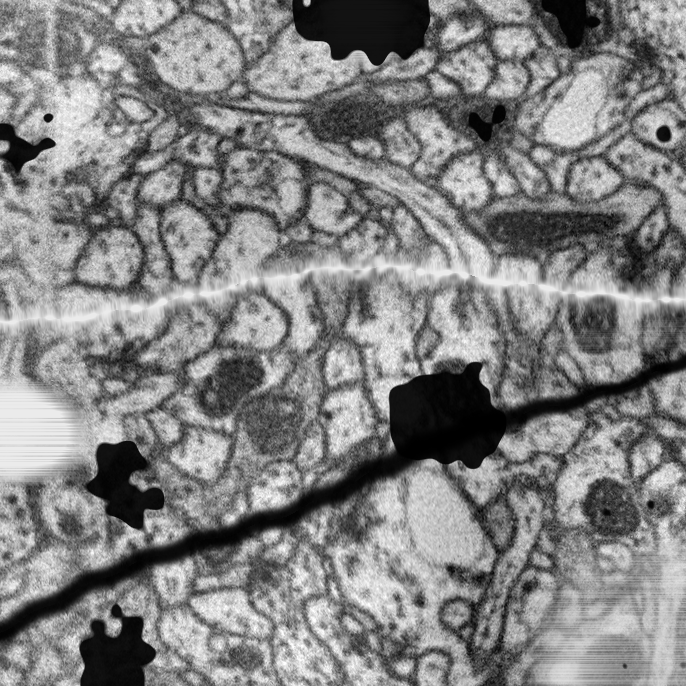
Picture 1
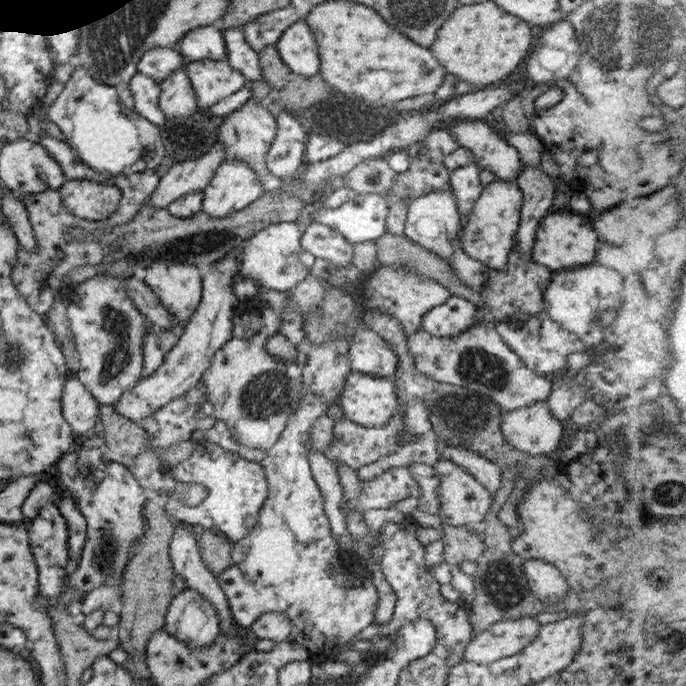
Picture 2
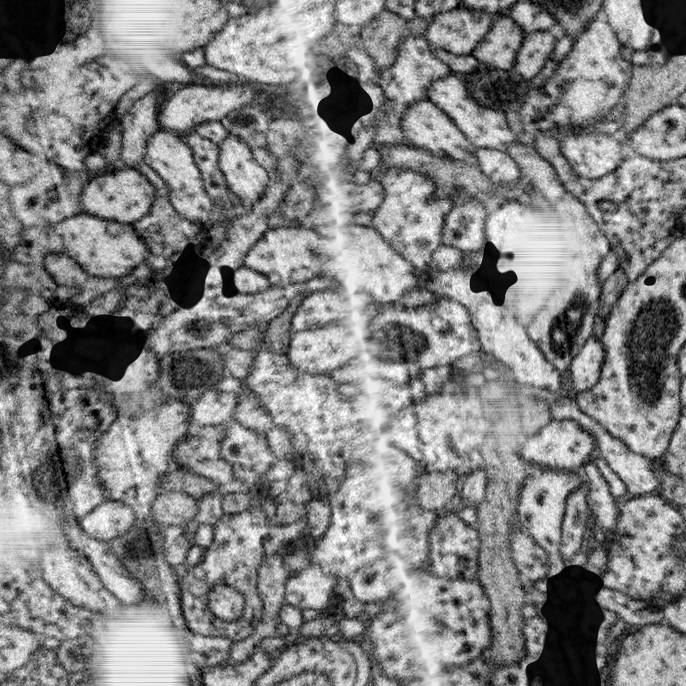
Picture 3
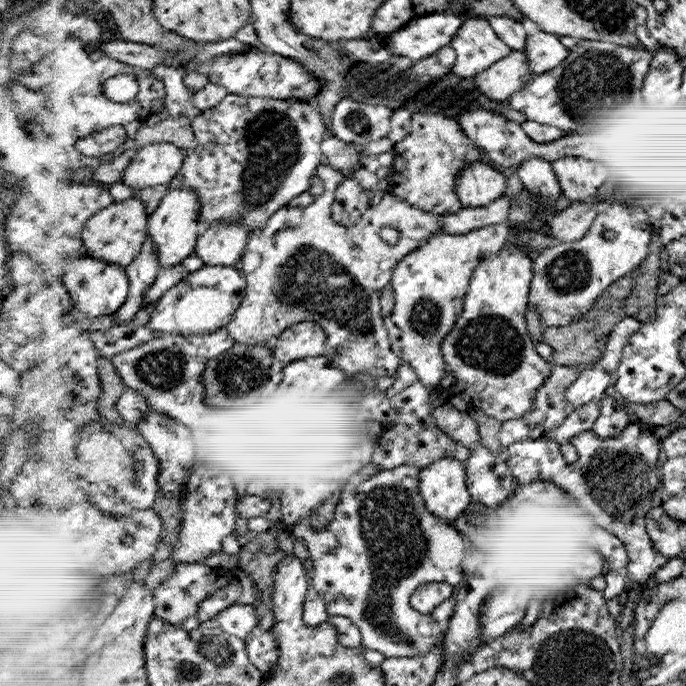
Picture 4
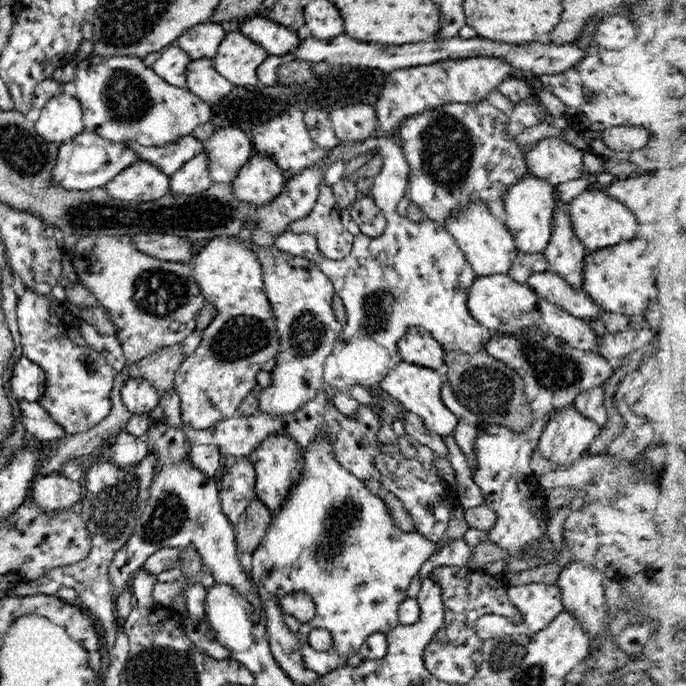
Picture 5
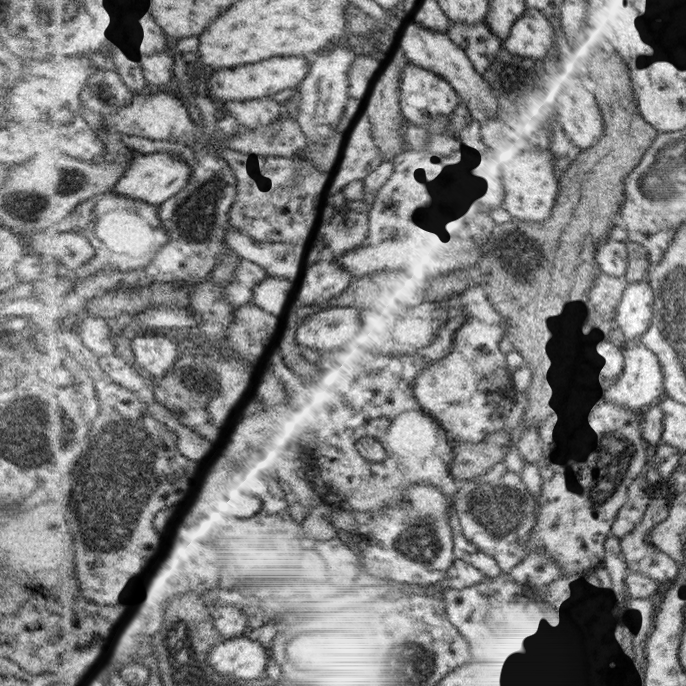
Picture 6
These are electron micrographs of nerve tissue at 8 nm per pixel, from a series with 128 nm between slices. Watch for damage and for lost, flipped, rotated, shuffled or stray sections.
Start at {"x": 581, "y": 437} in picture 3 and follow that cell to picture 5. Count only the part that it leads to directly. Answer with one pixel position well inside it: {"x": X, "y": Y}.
{"x": 177, "y": 507}

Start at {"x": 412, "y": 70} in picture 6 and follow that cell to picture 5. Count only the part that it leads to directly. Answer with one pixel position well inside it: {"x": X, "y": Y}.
{"x": 258, "y": 182}

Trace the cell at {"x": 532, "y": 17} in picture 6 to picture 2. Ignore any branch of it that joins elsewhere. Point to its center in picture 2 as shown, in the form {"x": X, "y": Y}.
{"x": 145, "y": 91}

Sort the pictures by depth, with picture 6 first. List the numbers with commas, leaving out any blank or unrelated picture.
6, 3, 2, 1, 5, 4

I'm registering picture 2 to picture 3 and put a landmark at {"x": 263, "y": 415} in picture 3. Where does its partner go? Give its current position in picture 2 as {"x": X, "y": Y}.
{"x": 399, "y": 457}

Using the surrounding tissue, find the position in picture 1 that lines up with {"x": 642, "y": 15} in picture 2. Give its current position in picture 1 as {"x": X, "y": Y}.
{"x": 32, "y": 24}

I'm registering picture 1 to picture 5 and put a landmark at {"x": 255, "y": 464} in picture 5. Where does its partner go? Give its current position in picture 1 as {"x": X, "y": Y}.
{"x": 492, "y": 472}

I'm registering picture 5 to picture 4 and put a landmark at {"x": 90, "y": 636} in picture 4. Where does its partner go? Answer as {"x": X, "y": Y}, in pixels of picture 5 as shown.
{"x": 630, "y": 640}

